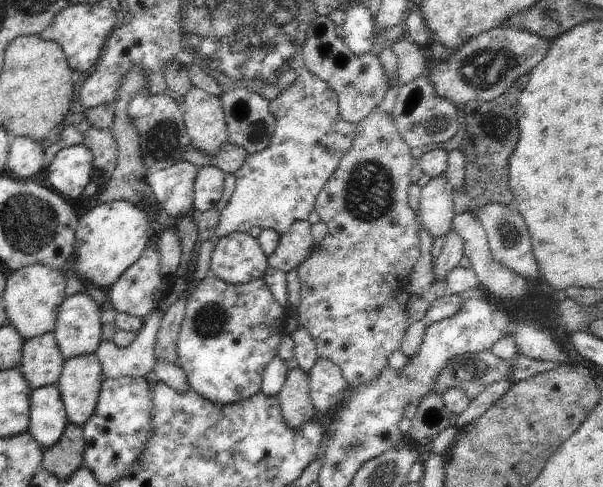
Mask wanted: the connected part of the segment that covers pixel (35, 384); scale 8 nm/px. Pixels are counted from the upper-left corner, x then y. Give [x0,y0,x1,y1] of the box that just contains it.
[19,332,65,391]

